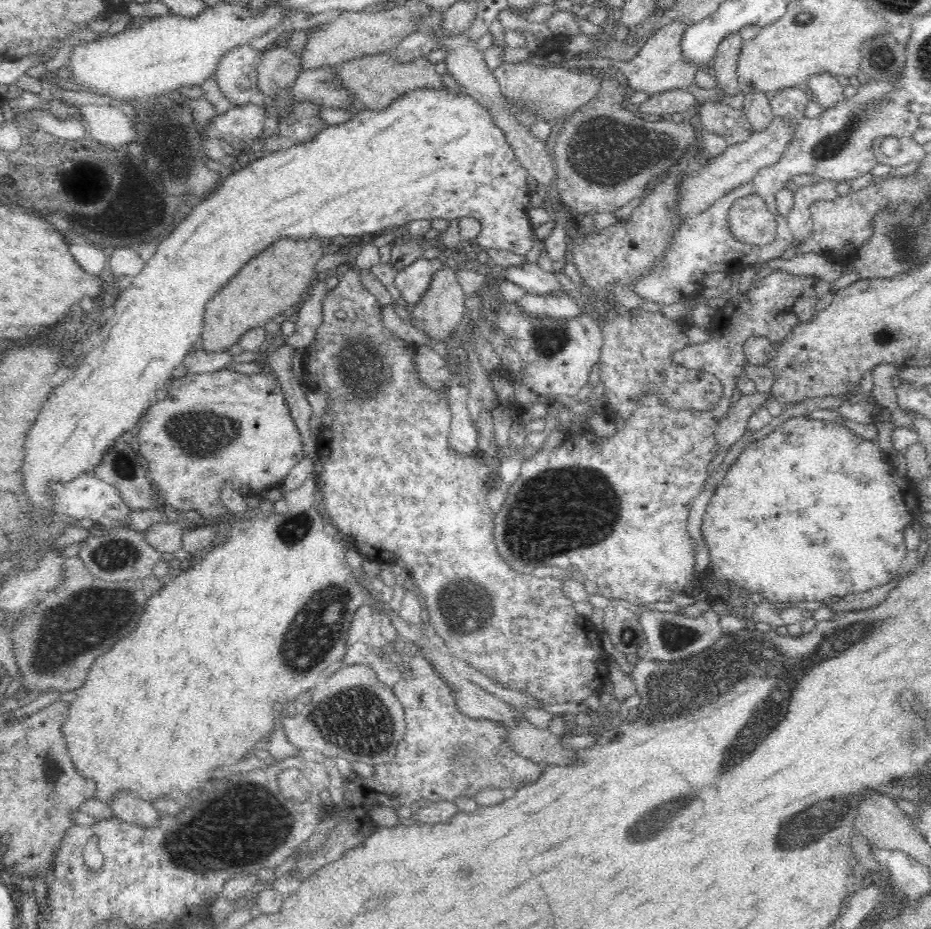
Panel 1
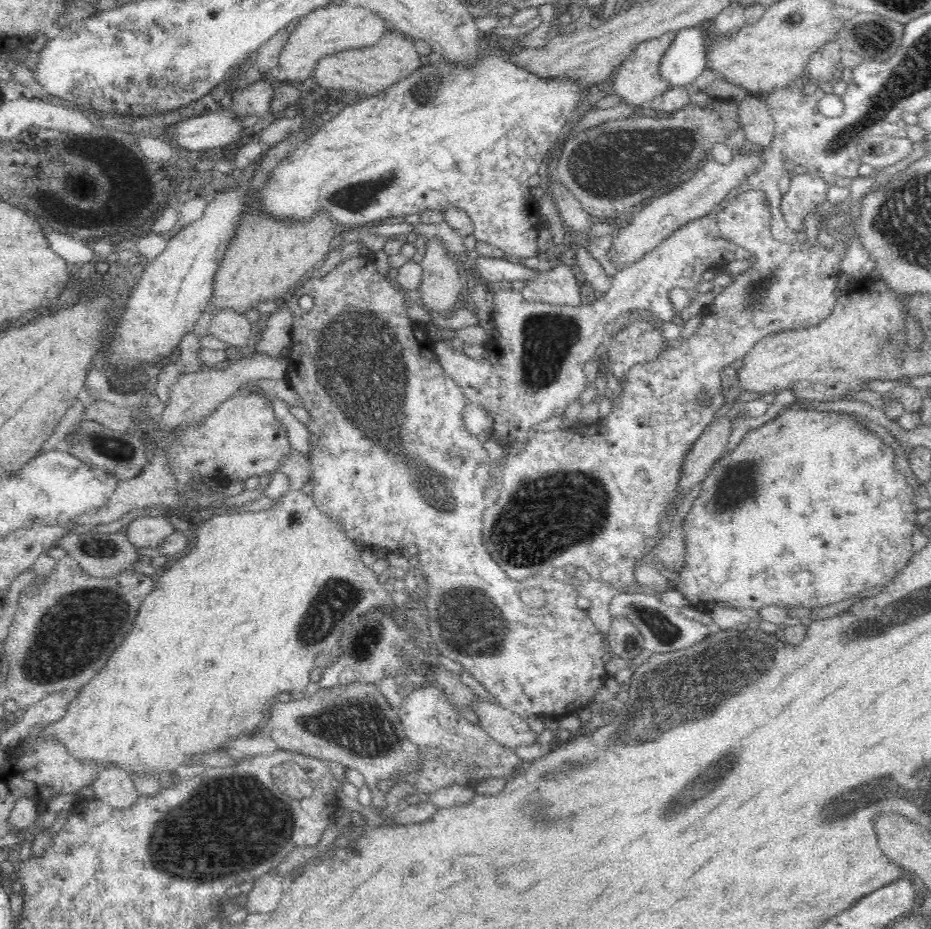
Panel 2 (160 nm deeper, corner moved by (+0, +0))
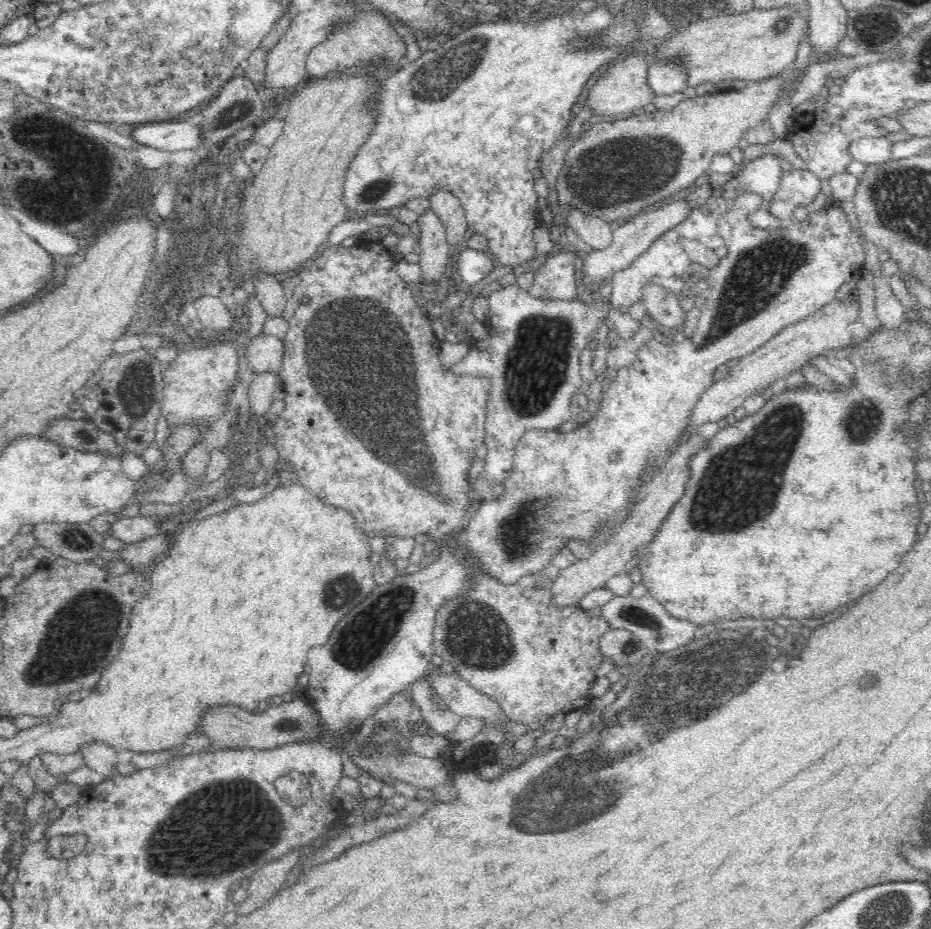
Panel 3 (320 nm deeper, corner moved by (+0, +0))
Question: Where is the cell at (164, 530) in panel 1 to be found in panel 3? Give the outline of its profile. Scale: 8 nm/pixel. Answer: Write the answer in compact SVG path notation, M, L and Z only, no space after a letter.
M138 514L134 517L119 518L118 521L112 524L109 532L110 537L130 544L158 535L160 526L150 517L142 517Z

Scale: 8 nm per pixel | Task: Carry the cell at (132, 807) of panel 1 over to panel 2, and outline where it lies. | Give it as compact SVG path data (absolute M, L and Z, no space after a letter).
M118 765L104 766L104 770L93 780L91 789L96 798L117 809L132 806L139 795L136 786L130 780L128 770Z

